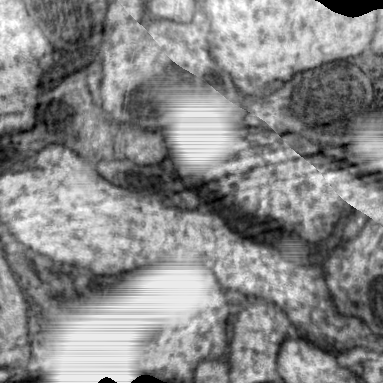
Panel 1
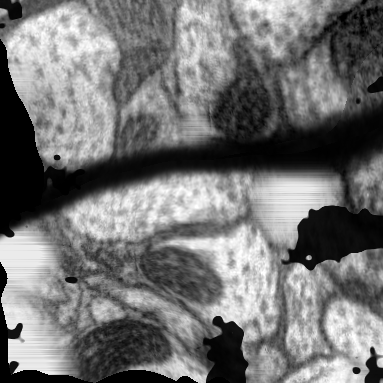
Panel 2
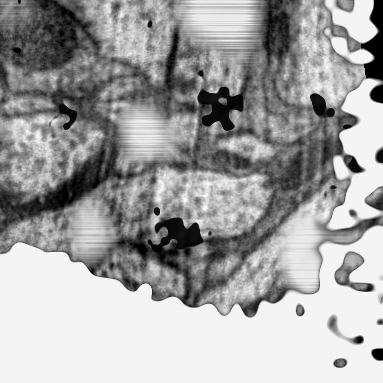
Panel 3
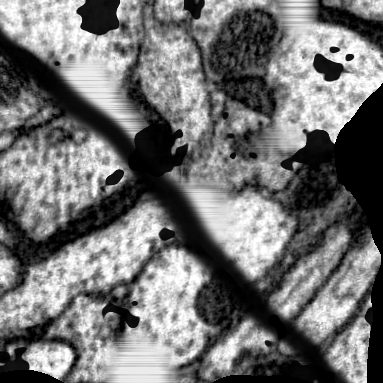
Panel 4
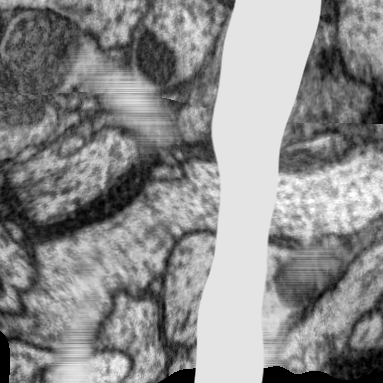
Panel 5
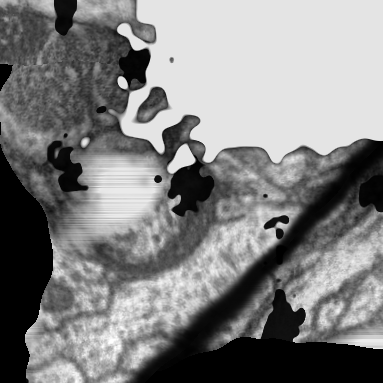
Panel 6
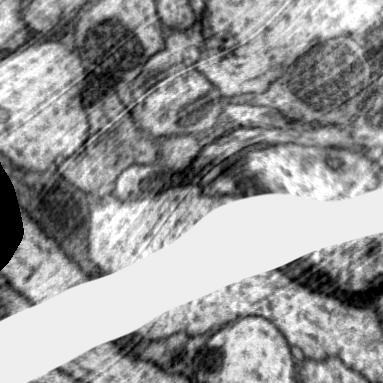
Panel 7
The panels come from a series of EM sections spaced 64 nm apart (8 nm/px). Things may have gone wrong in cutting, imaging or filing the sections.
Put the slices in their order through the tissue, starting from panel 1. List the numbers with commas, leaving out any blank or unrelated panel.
1, 2, 4, 5, 7, 6, 3

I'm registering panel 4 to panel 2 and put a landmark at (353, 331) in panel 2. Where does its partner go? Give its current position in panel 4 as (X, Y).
(44, 363)

